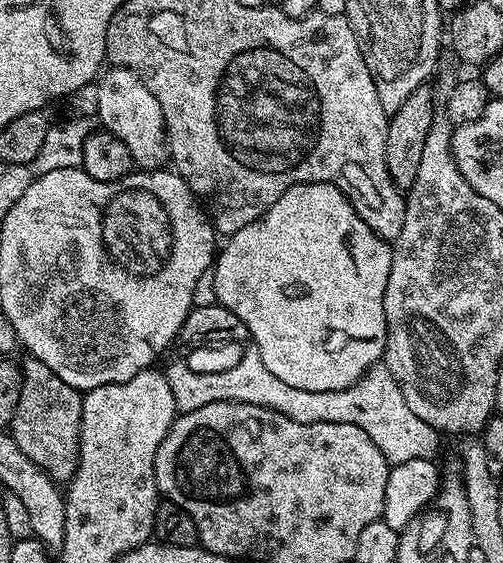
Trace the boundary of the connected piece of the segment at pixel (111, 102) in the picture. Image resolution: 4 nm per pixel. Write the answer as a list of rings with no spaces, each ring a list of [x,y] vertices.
[[[107,68],[97,78],[96,84],[98,86],[96,117],[101,128],[107,133],[116,135],[116,139],[120,139],[124,147],[128,147],[139,170],[163,168],[170,155],[170,146],[166,144],[166,123],[160,103],[156,103],[156,95],[148,91],[146,84],[131,69]]]

